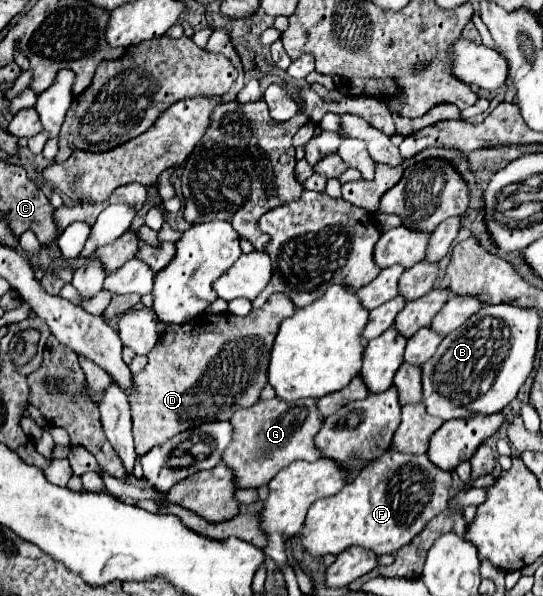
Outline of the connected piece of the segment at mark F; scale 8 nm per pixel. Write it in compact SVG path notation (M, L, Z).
M389 452L383 454L375 464L369 464L353 484L343 486L337 494L317 500L307 516L305 516L305 528L301 532L301 544L303 550L315 558L333 554L351 548L351 546L363 546L367 550L373 550L375 554L393 554L401 546L409 544L413 536L417 536L425 524L437 516L441 510L445 510L449 502L449 486L451 486L451 472L445 472L429 462L427 454L421 456L407 456L401 452Z

